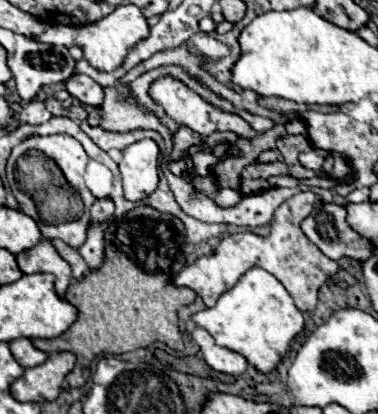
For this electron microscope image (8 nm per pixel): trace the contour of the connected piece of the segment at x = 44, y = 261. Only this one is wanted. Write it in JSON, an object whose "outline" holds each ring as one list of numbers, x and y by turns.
{"outline":[[40,240,34,248,30,248,30,252,20,252,16,260,24,274,34,274,34,272,54,274,56,292,60,298,64,298,64,292,72,278,72,270,70,270,70,264,58,254,58,250,50,240]]}

